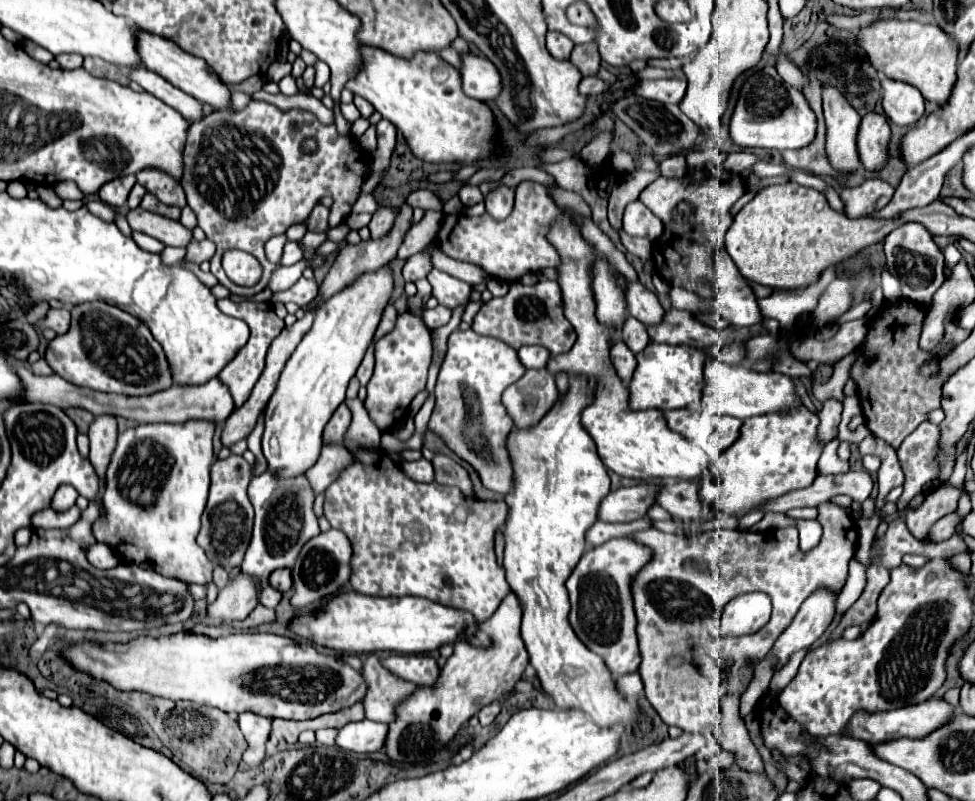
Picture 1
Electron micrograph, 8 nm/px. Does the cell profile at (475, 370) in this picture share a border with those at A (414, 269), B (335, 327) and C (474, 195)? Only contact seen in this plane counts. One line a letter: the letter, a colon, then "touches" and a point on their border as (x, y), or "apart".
A: apart
B: apart
C: apart

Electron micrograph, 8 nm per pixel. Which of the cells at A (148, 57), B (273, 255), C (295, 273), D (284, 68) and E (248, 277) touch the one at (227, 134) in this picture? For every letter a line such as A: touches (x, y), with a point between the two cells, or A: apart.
A: touches (222, 110)
B: touches (266, 242)
C: touches (271, 275)
D: apart
E: touches (229, 277)

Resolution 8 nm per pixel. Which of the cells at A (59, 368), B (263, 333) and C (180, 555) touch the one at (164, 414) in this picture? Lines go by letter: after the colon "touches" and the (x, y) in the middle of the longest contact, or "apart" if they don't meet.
A: touches (107, 392)
B: touches (227, 390)
C: touches (175, 422)

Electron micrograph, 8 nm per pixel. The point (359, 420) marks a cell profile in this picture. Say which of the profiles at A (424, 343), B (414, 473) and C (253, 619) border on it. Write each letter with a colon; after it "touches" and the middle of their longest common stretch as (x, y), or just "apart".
A: touches (371, 418)
B: apart
C: apart

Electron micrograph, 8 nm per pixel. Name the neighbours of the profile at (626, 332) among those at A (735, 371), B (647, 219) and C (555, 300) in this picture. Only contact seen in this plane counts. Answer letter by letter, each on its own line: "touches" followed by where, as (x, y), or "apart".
A: apart
B: apart
C: apart

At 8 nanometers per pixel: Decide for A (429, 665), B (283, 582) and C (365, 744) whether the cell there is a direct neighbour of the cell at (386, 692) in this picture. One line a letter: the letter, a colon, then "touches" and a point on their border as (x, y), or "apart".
A: touches (395, 674)
B: apart
C: touches (376, 720)

